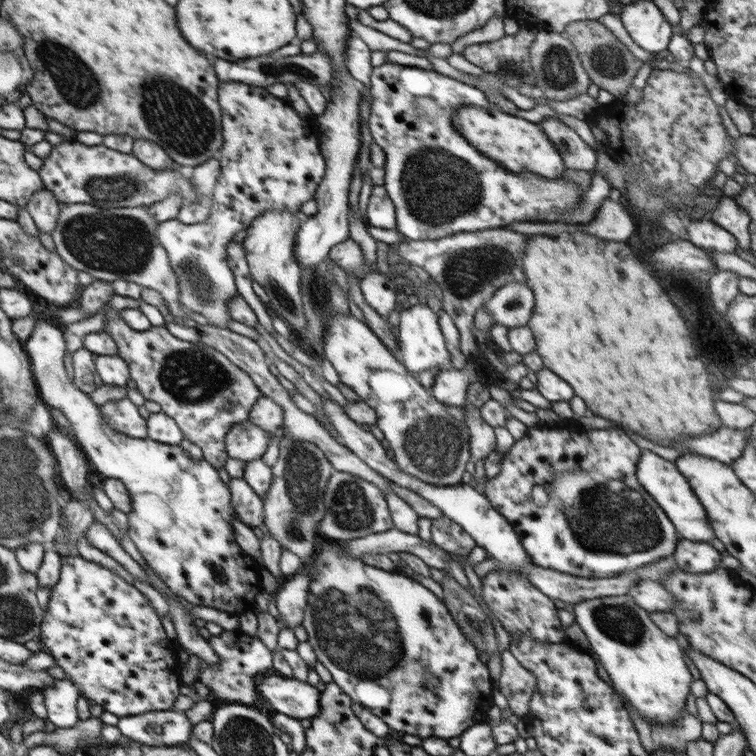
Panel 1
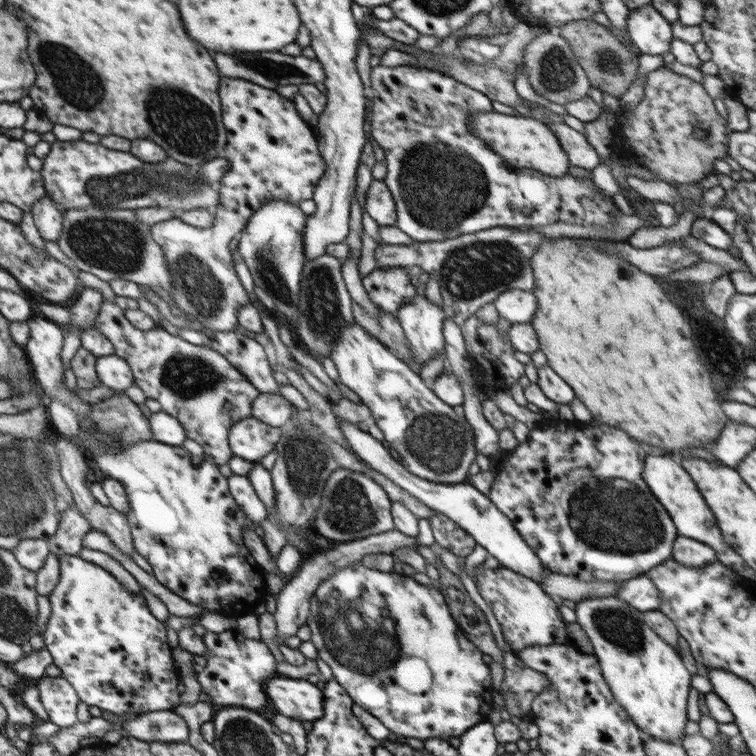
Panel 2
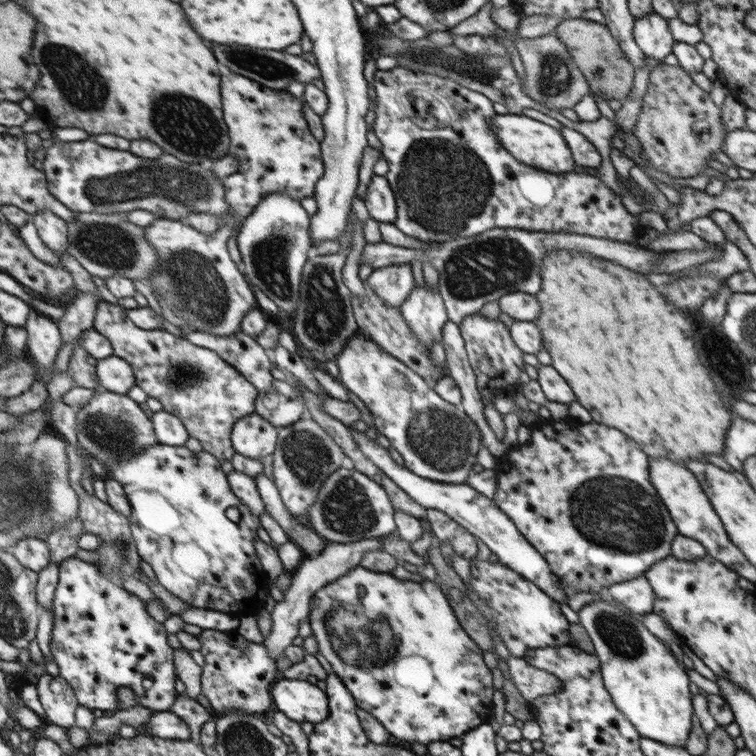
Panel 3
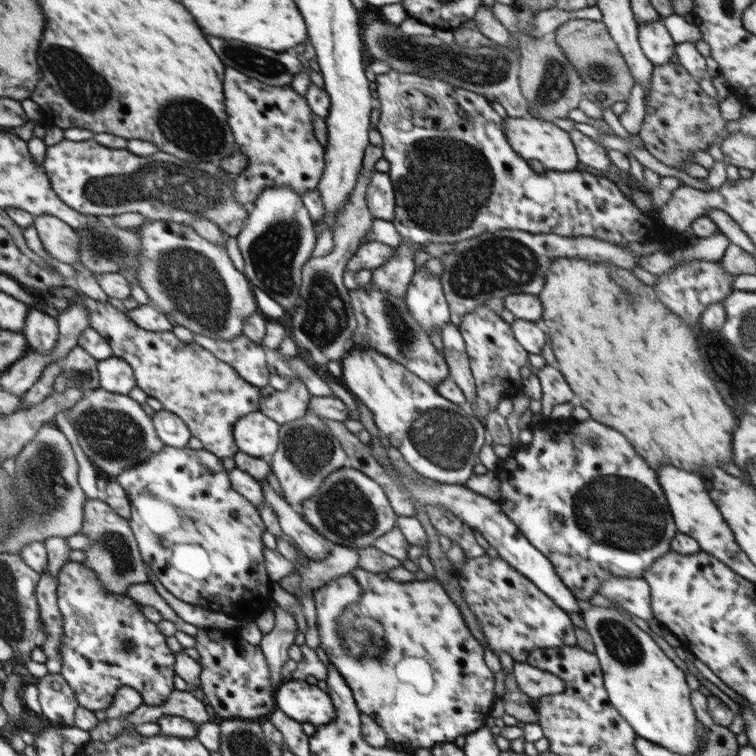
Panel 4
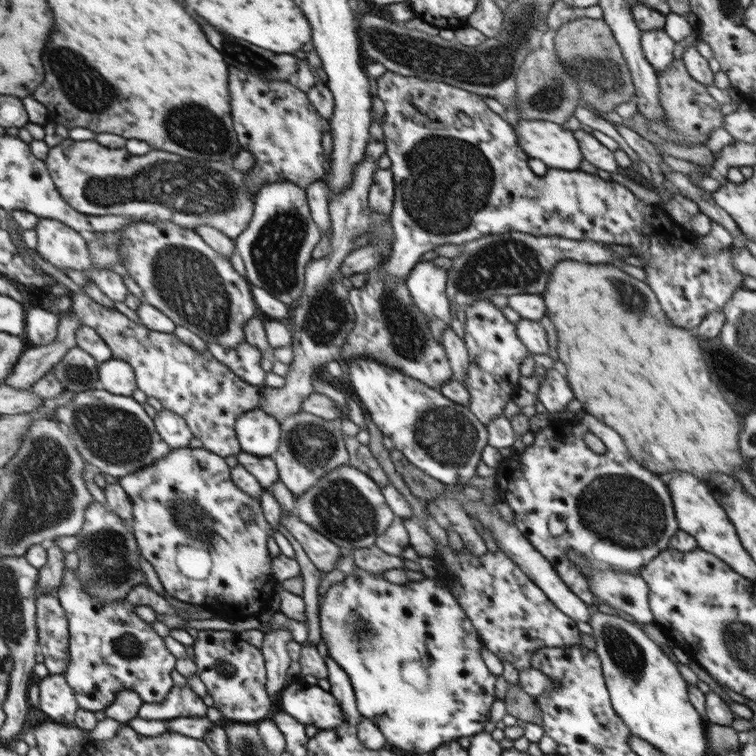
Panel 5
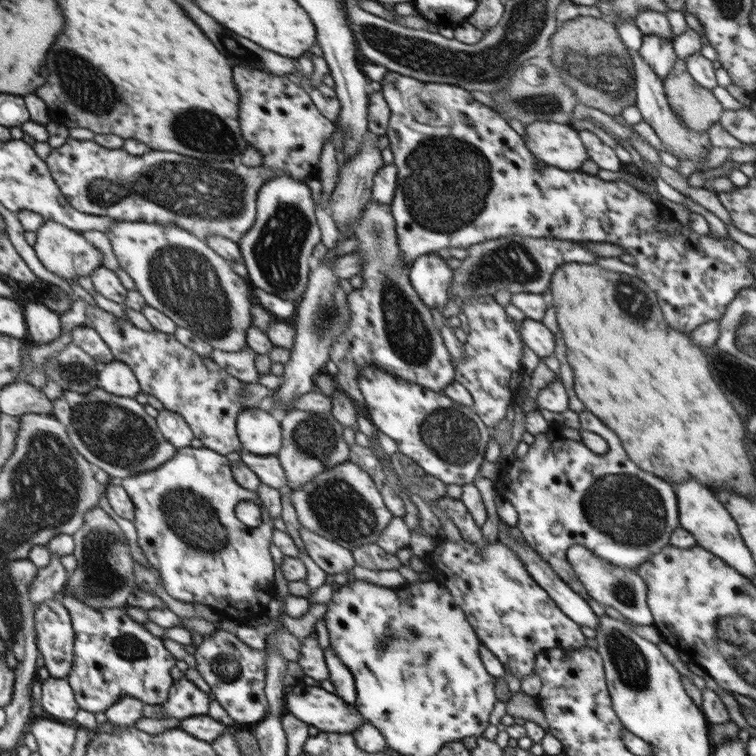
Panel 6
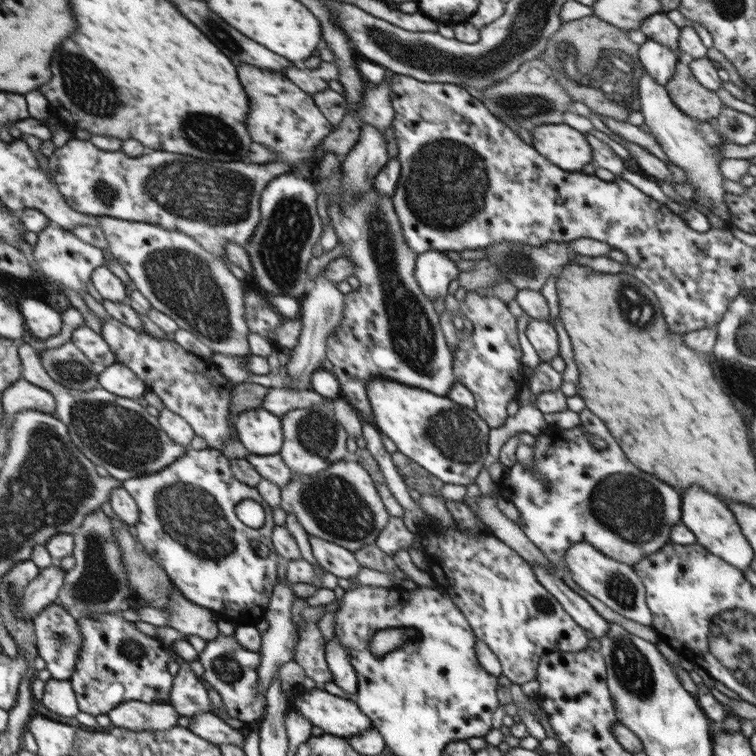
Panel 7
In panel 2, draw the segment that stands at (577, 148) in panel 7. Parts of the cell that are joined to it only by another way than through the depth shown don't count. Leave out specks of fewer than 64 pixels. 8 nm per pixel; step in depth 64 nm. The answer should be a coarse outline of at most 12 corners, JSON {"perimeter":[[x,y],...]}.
{"perimeter":[[474,113],[470,130],[512,169],[560,178],[568,154],[546,123]]}

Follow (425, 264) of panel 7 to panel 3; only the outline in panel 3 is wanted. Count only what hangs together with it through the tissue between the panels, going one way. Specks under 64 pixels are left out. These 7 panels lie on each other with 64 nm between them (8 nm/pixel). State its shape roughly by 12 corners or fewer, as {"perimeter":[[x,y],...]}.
{"perimeter":[[414,286],[400,312],[422,346],[449,318],[439,290]]}

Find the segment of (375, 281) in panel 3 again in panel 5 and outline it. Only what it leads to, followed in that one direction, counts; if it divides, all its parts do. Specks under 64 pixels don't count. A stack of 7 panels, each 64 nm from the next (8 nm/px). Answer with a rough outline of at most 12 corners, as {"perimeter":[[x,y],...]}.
{"perimeter":[[386,71],[384,272],[488,234],[644,260],[676,326],[724,310],[730,244],[580,170],[529,168],[481,95]]}

